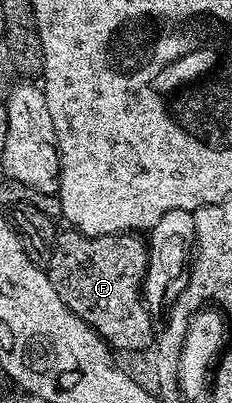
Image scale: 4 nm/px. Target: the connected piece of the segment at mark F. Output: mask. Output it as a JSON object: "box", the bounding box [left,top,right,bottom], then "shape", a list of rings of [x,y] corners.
{"box":[46,229,156,352],"shape":[[[63,229],[57,233],[46,269],[62,302],[112,349],[118,352],[149,351],[155,345],[156,327],[152,324],[153,315],[143,302],[143,275],[134,274],[133,266],[124,264],[120,257],[128,252],[128,240],[127,235],[88,238],[74,229]]]}

